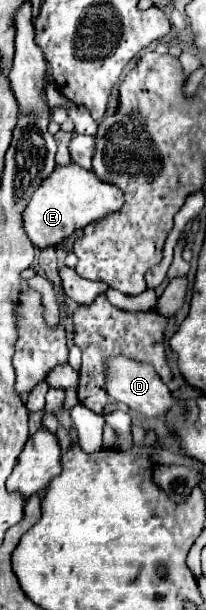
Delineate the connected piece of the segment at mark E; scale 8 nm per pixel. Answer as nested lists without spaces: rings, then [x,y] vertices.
[[[76,163],[56,167],[54,173],[34,191],[28,205],[22,211],[22,227],[36,245],[36,249],[56,247],[76,229],[84,229],[88,223],[114,213],[124,203],[124,195],[114,185],[100,181],[92,171],[82,169]]]

